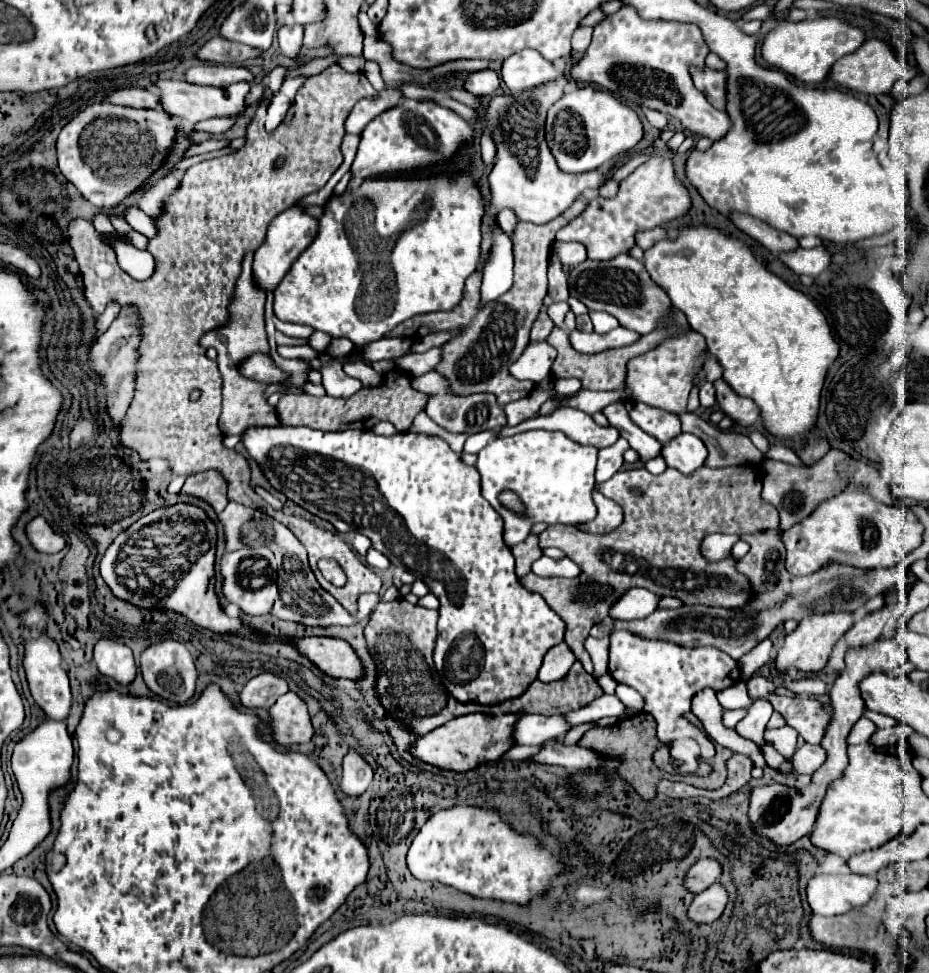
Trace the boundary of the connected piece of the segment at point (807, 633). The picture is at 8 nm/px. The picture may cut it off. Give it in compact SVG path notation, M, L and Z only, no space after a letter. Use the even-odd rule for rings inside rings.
M812 613L804 617L798 627L786 635L784 647L776 655L776 667L780 671L786 671L790 667L796 667L800 671L820 671L828 663L828 657L838 643L838 639L854 625L854 613Z

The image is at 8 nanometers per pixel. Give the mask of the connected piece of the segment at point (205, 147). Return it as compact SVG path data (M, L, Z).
M210 139L198 145L194 145L192 146L192 148L189 148L185 152L184 158L190 158L195 155L200 155L200 154L215 151L215 150L219 150L228 146L229 143L230 143L230 140L228 139L223 139L223 140Z

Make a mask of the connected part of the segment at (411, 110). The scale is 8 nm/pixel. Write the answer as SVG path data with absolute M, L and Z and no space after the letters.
M412 99L400 101L396 107L378 115L362 131L358 155L350 167L352 179L348 191L356 191L366 179L390 175L390 173L410 173L426 167L450 165L454 157L466 149L474 147L472 127L454 111L444 109L436 103L420 103Z

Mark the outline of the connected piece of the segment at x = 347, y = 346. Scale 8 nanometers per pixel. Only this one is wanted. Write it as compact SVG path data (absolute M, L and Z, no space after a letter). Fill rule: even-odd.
M332 339L332 343L330 343L330 347L326 349L326 353L330 353L332 357L342 357L342 355L346 355L348 351L352 351L352 343L348 341L348 339Z

